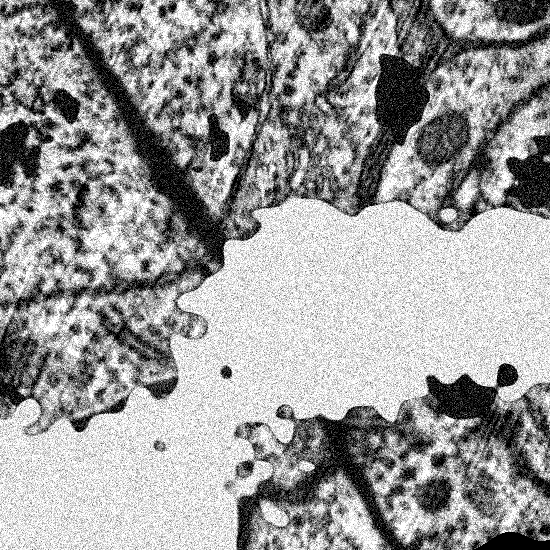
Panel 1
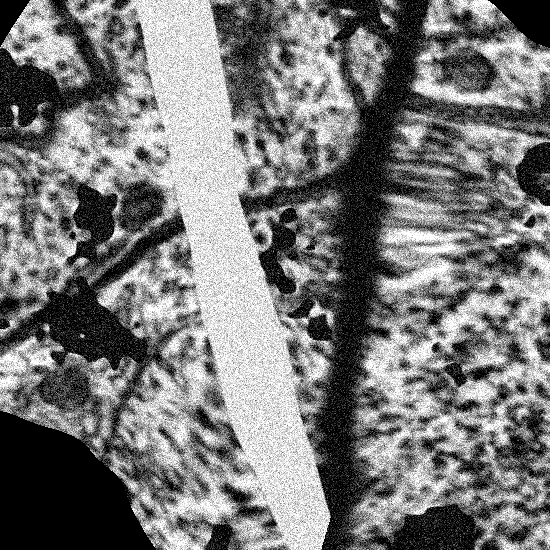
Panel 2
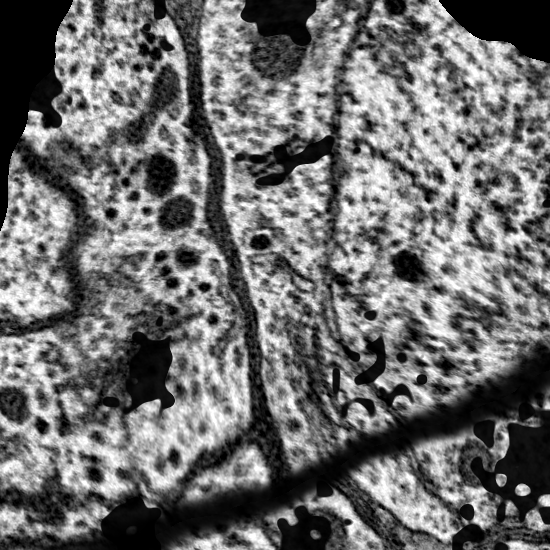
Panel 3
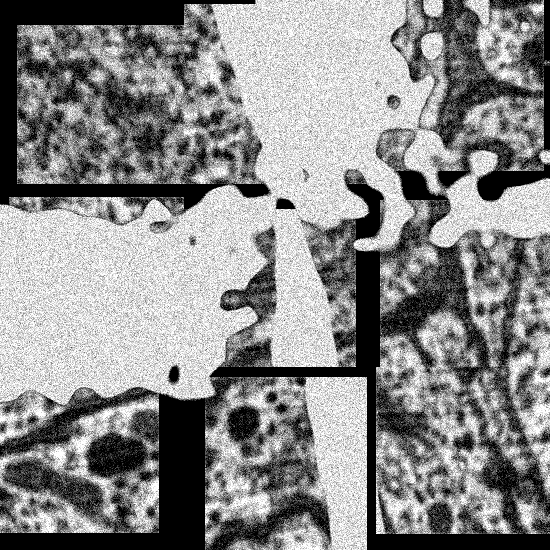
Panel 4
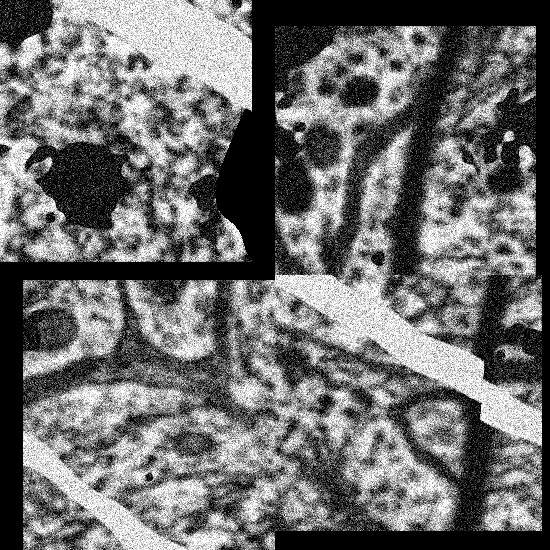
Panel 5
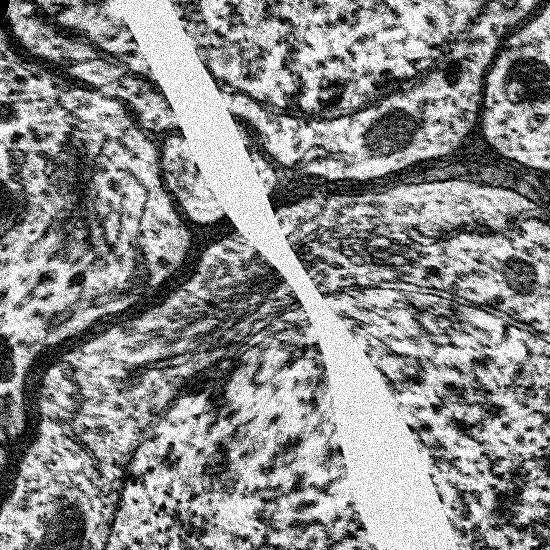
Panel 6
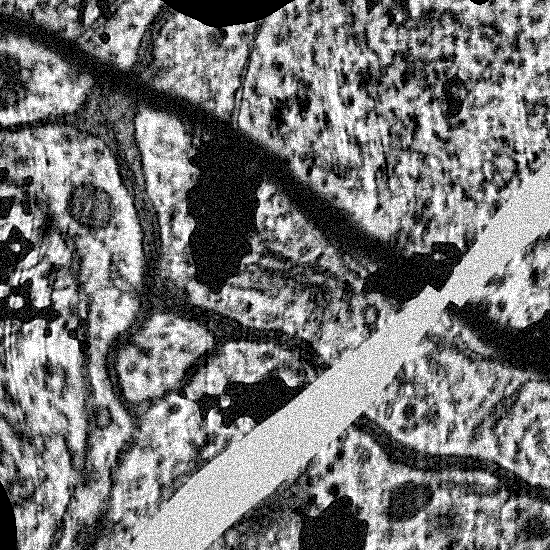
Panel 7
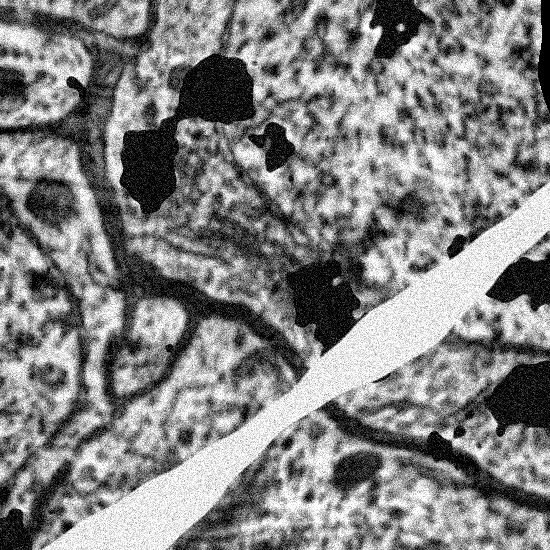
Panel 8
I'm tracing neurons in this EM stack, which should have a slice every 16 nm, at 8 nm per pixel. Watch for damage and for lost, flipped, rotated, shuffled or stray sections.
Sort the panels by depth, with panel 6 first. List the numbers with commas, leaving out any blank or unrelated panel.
6, 8, 2, 7, 1, 3, 5, 4

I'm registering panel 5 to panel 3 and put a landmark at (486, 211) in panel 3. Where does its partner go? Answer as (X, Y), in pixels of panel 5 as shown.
(27, 223)

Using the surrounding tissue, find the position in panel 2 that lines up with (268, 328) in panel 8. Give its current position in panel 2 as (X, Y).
(327, 189)

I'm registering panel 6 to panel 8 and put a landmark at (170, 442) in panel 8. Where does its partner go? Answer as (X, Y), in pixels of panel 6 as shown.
(112, 171)

